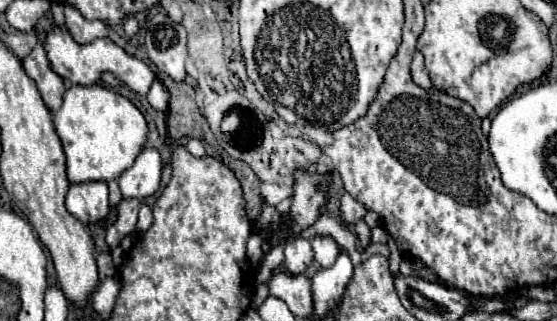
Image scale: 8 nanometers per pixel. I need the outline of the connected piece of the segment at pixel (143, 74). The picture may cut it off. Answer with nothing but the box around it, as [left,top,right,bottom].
[46,27,156,95]

